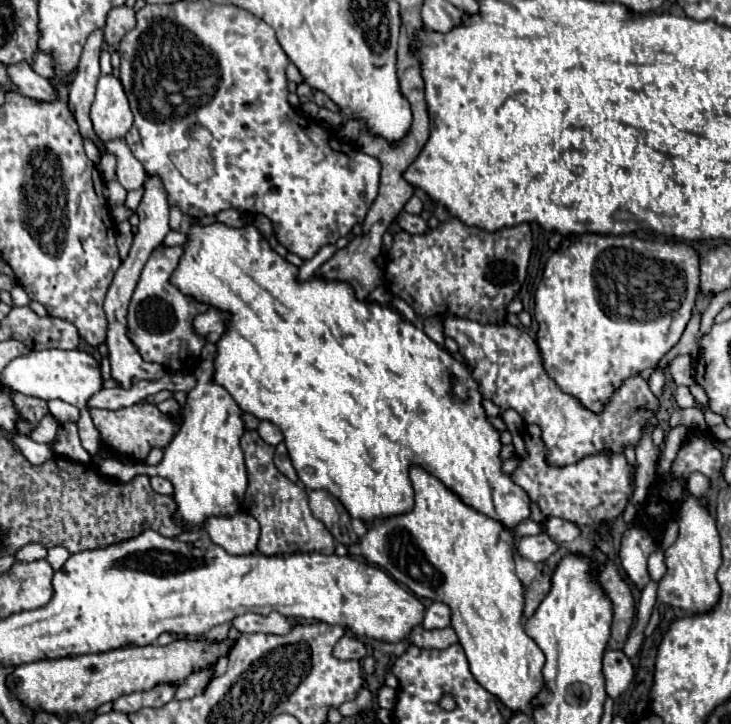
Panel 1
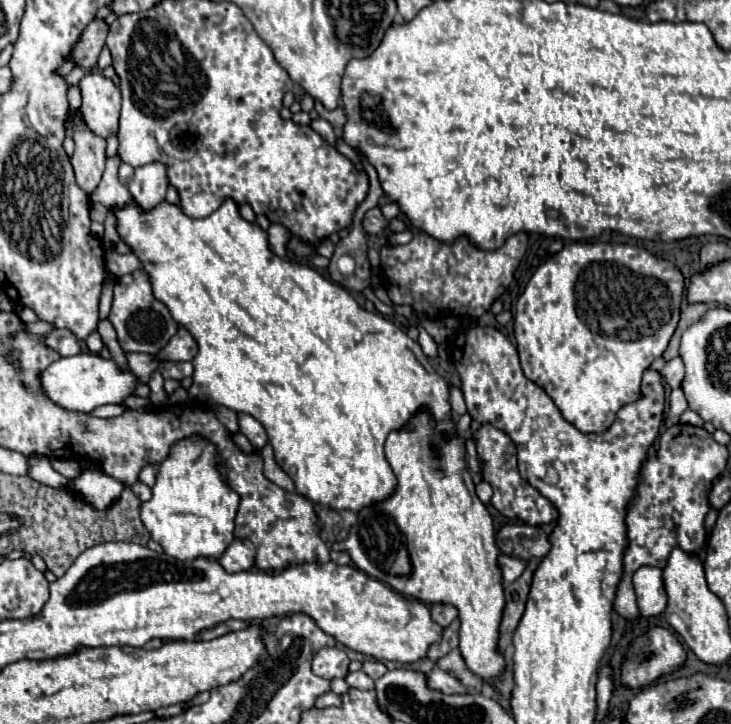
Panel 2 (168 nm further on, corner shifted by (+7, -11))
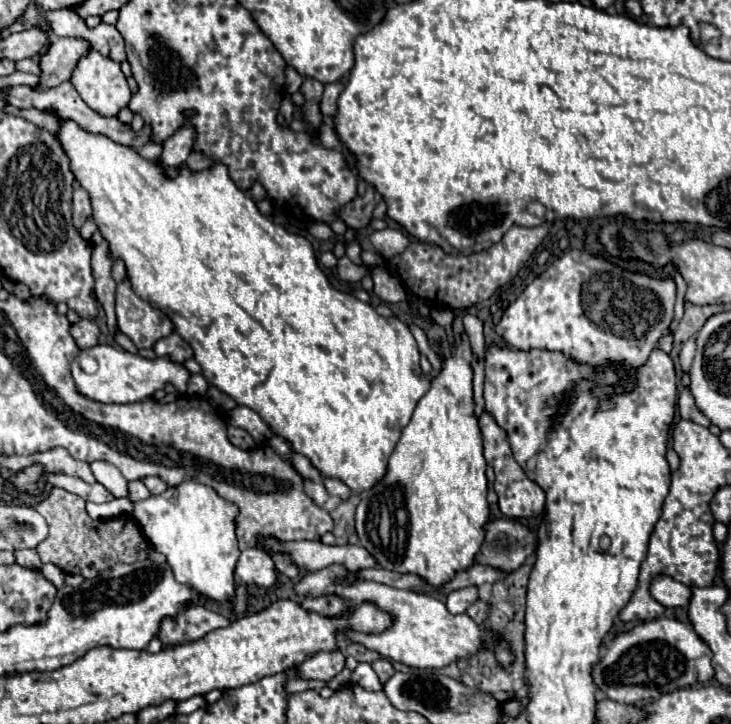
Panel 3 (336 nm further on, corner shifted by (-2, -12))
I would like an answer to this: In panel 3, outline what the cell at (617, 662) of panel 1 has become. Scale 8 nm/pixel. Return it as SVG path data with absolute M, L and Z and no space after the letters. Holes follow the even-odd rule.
M657 576L651 582L651 594L655 600L659 600L665 608L673 606L687 606L691 600L691 588L669 578L669 576Z

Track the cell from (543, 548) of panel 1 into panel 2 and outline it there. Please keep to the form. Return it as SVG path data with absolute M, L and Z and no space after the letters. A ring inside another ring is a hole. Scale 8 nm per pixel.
M500 555L498 557L498 563L502 567L504 581L516 581L524 573L524 569L526 569L526 561L516 559L516 557L510 557L510 555Z

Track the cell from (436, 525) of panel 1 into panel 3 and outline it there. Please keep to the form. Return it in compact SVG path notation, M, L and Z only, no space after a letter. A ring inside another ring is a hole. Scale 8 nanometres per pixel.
M466 332L455 352L443 360L441 370L431 378L429 390L421 396L409 424L389 458L385 476L367 492L361 494L357 506L357 534L359 544L365 546L381 568L395 570L401 574L419 574L431 584L443 584L459 568L469 568L479 550L479 540L483 540L483 524L489 520L487 504L487 478L485 478L485 456L483 456L483 436L475 416L473 400L473 358Z

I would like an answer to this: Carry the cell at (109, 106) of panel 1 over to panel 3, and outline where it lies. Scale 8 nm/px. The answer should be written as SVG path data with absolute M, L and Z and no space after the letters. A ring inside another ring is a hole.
M89 50L85 56L79 58L73 76L71 76L71 84L77 88L77 92L83 96L85 104L89 108L93 108L95 112L103 114L103 116L117 116L117 112L121 110L121 106L127 106L131 100L131 90L127 86L127 80L121 72L119 62L101 56L97 50Z

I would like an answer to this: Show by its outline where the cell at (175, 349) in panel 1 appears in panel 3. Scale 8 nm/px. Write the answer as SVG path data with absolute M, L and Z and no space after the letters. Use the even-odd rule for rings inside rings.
M129 280L117 284L115 310L119 330L127 334L137 348L151 348L155 340L161 340L173 332L171 320L163 312L141 300L131 290Z

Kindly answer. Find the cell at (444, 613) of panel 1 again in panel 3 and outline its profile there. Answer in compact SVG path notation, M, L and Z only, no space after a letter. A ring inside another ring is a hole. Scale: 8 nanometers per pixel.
M467 586L461 590L455 590L447 596L447 610L451 614L463 614L477 598L479 598L479 588L477 586Z

